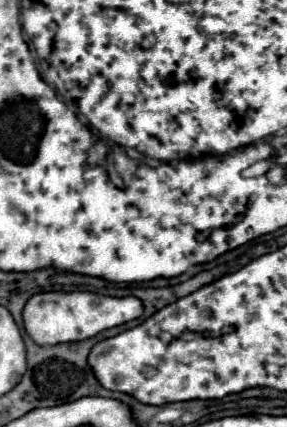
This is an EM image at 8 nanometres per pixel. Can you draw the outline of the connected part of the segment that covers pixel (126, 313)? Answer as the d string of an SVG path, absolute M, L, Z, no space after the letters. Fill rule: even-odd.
M47 291L33 295L25 309L23 321L29 337L39 345L57 345L67 341L89 339L103 329L123 325L143 313L143 303L137 297L105 297L89 291Z

